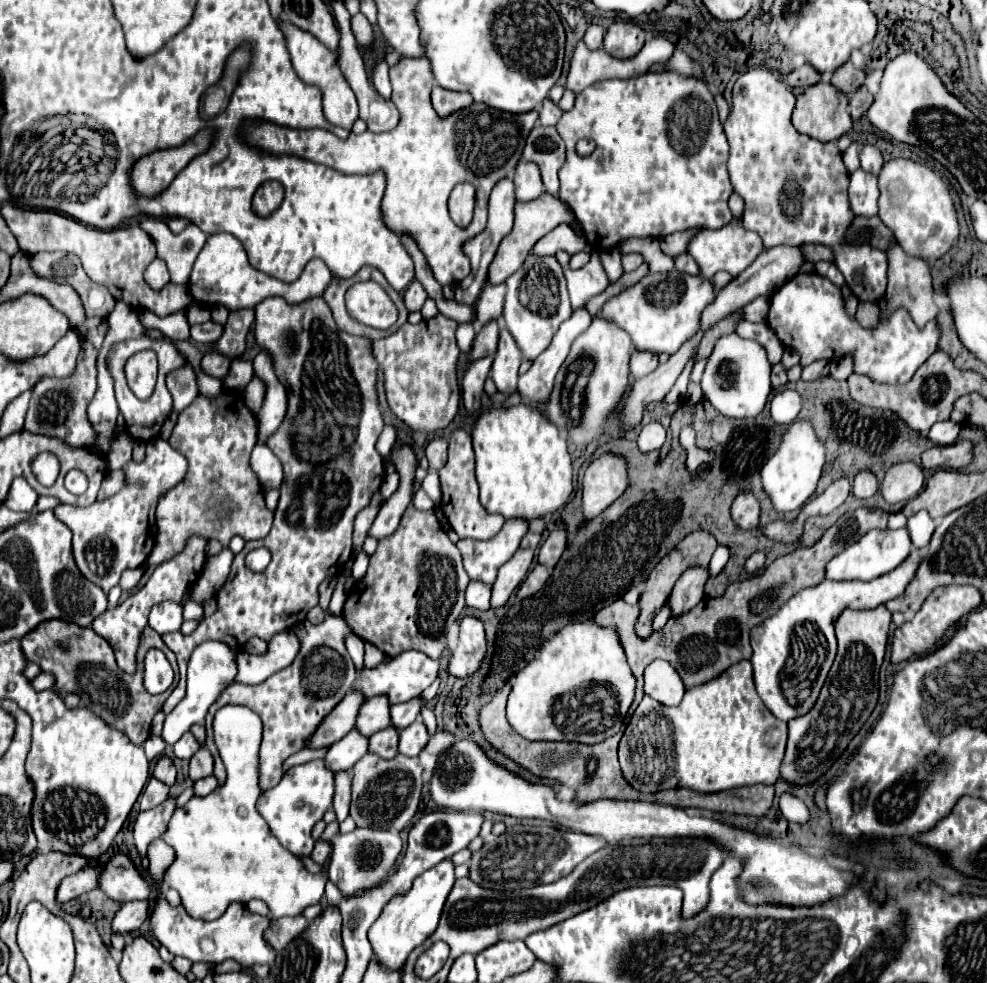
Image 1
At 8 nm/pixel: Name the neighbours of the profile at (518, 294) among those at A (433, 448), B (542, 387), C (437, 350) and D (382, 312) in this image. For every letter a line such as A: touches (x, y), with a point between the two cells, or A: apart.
A: apart
B: touches (553, 336)
C: apart
D: apart

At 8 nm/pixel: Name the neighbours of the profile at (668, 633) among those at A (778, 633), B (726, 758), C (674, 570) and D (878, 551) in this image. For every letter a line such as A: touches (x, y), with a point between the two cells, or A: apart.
A: touches (775, 613)
B: touches (717, 676)
C: touches (634, 625)
D: touches (848, 545)

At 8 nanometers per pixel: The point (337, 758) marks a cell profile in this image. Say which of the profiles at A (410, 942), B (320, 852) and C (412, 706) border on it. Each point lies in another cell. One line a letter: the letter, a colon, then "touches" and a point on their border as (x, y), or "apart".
A: apart
B: apart
C: apart

